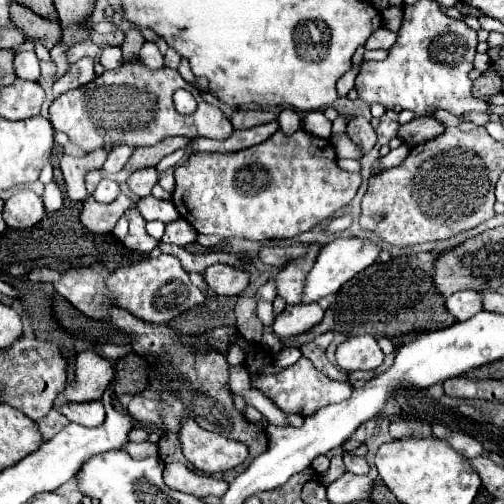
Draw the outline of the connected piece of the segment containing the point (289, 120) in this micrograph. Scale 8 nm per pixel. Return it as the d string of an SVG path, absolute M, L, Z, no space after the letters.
M285 108L285 110L279 114L277 122L279 122L279 128L281 128L285 134L293 134L293 132L297 132L297 130L301 128L301 118L299 118L299 114L293 112L293 110L289 110L289 108Z

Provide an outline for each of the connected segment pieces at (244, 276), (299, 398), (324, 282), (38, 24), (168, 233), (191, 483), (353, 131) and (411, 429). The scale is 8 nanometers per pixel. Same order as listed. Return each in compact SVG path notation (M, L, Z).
M213 264L205 270L205 282L221 296L239 296L249 284L249 272L229 266L229 264Z
M303 356L293 366L281 370L279 374L251 376L251 388L265 394L275 406L285 406L285 414L301 414L301 416L311 416L317 410L321 410L329 404L337 404L337 402L351 396L351 386L349 384L329 380L325 374L315 370L311 360L307 360Z
M335 238L333 242L325 244L317 256L315 266L311 268L309 276L307 276L307 284L305 284L305 294L301 302L317 302L319 298L337 292L347 280L351 280L355 274L359 274L363 268L367 268L369 264L373 264L379 256L379 246L369 240L369 238Z
M11 2L9 14L11 14L11 22L29 40L35 40L35 42L43 44L47 50L51 50L61 40L61 26L59 26L59 22L45 20L45 18L37 16L35 12L31 12L29 8L25 8L21 4L15 4L15 2Z
M183 218L173 220L169 224L165 224L165 234L161 238L161 242L169 242L169 244L177 244L177 246L185 246L195 242L197 232L191 224L187 224Z
M173 462L173 464L165 466L165 484L171 490L193 494L197 498L205 498L209 494L221 498L229 488L229 484L225 480L217 480L217 478L211 478L211 476L201 476L201 474L189 470L181 462Z
M361 116L349 120L347 136L355 142L355 146L361 150L361 154L369 154L373 150L373 146L377 144L377 134L375 134L373 126L369 124L369 120L365 120Z
M397 420L389 426L391 438L407 438L407 436L431 436L431 426L421 420Z

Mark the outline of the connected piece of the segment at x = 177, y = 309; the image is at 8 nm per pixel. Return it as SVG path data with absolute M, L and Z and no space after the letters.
M161 254L159 258L149 258L127 268L119 268L109 276L107 286L117 296L119 308L129 310L133 316L155 324L165 324L193 304L205 300L203 292L191 284L189 274L183 270L179 258L171 254Z

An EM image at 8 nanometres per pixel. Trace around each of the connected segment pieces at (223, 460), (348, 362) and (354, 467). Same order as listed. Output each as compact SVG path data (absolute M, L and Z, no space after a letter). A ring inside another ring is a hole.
M183 418L179 440L185 458L203 472L223 472L239 466L247 458L247 448L221 434L203 430L193 418Z
M369 334L347 338L337 346L337 364L347 372L355 370L375 370L383 362L383 352L377 346L377 340Z
M345 454L343 464L345 464L345 470L351 474L367 474L369 472L369 464L361 456L347 456Z

